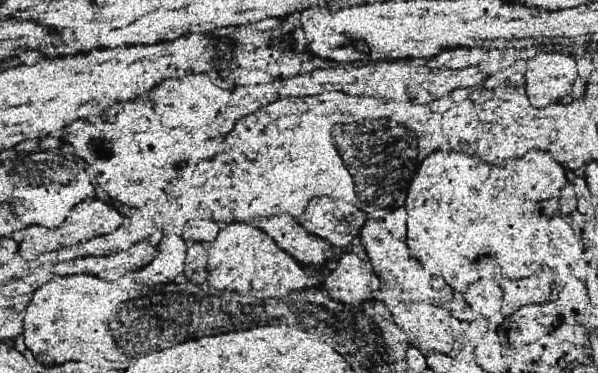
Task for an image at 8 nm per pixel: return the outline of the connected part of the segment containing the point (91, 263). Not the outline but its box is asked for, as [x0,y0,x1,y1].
[50,243,156,281]

